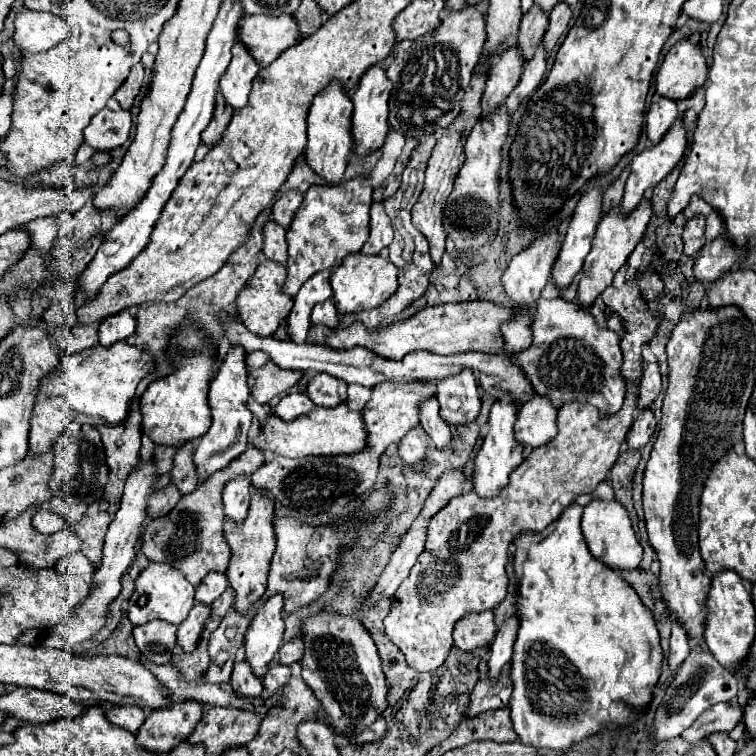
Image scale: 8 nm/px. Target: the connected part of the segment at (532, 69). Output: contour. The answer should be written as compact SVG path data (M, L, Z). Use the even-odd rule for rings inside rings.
M539 46L535 56L525 64L519 84L515 86L515 90L509 94L509 98L505 102L509 114L515 114L519 110L519 106L523 104L523 100L529 98L539 88L543 74L545 74L545 66L547 66L547 54L545 54L543 46Z

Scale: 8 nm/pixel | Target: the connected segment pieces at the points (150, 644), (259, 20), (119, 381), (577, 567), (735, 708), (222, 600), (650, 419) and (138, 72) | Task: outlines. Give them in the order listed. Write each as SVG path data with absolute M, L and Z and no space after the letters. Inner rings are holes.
M151 620L143 626L135 626L133 638L135 638L137 648L149 662L167 664L175 648L177 626L167 624L163 620Z
M243 16L239 20L239 40L255 56L261 68L269 66L281 52L301 38L293 16Z
M129 310L105 318L99 326L101 346L93 346L77 354L65 354L61 358L61 364L43 380L39 380L37 396L47 398L67 396L73 410L73 420L81 426L121 424L127 418L129 402L135 396L137 384L153 370L153 358L147 352L141 352L129 342L119 342L131 338L133 334L135 334L135 318L131 316Z
M593 498L585 506L585 512L579 504L571 504L543 532L521 532L515 538L515 546L513 568L519 580L515 616L519 616L519 632L511 658L513 694L509 708L517 736L523 744L535 748L567 750L575 742L599 732L601 724L617 726L631 722L637 710L651 702L653 686L661 674L663 650L659 646L659 632L653 614L617 572L637 568L643 554L625 506L615 498Z
M737 700L719 702L719 704L711 706L707 712L703 712L703 716L699 716L699 720L695 720L695 724L691 724L691 728L687 728L681 738L695 744L697 730L703 734L729 732L741 722L741 716L743 716L743 712L741 712L741 706Z
M227 588L213 604L211 604L211 616L207 618L207 624L205 624L205 628L207 630L215 630L217 626L219 626L219 622L221 622L221 618L229 612L229 608L233 606L233 590L231 588Z
M643 410L635 418L635 422L633 422L633 426L631 426L629 434L627 434L629 450L641 450L651 440L651 436L655 432L655 426L657 426L657 422L655 422L653 412L651 410Z
M135 64L131 68L127 80L119 88L119 92L115 92L115 98L119 100L119 104L121 104L123 110L129 110L133 106L133 100L139 94L141 84L143 84L143 64Z

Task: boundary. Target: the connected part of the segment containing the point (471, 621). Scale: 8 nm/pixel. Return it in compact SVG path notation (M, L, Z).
M481 612L479 616L467 614L461 618L455 626L453 640L459 650L473 652L477 648L491 646L495 640L495 622L493 622L493 612Z

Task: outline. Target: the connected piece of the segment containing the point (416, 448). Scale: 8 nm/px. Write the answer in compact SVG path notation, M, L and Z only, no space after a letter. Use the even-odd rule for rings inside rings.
M413 428L401 442L399 442L399 456L407 466L421 466L425 462L425 454L429 448L429 438L423 428Z

